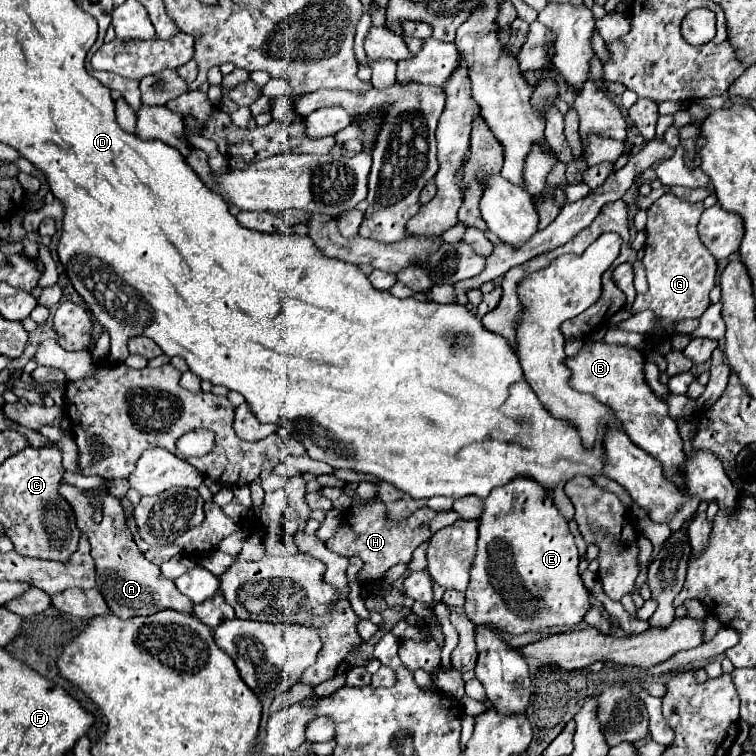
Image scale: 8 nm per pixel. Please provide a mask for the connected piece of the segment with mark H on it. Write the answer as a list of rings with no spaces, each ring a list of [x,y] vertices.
[[[378,498],[370,500],[368,506],[358,506],[352,512],[346,512],[342,516],[342,522],[336,530],[336,534],[326,540],[326,548],[332,552],[338,552],[340,556],[358,556],[364,566],[362,570],[356,574],[356,580],[368,588],[374,582],[378,582],[392,566],[402,564],[402,562],[410,562],[412,560],[412,552],[422,544],[430,540],[430,520],[436,516],[436,512],[432,512],[428,506],[422,506],[420,510],[416,510],[410,518],[402,520],[402,522],[390,522],[386,518],[384,510],[378,510]]]

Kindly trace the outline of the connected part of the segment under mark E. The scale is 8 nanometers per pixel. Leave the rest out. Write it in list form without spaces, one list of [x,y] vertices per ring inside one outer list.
[[[514,478],[484,500],[476,558],[464,610],[476,626],[524,634],[544,628],[574,630],[588,610],[590,594],[578,572],[578,548],[552,496],[530,478]]]

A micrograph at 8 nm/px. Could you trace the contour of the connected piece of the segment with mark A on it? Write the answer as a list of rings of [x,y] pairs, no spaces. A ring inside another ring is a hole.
[[[60,484],[60,494],[72,504],[78,528],[90,540],[90,546],[92,546],[90,556],[94,558],[94,564],[96,564],[96,590],[100,590],[112,614],[116,614],[118,618],[134,618],[134,616],[148,616],[166,608],[192,612],[192,602],[176,590],[172,580],[162,578],[158,566],[148,562],[144,554],[138,550],[138,546],[134,544],[132,532],[126,526],[126,520],[116,496],[106,494],[102,498],[104,518],[100,524],[94,524],[90,500],[82,494],[82,490],[68,484]]]

